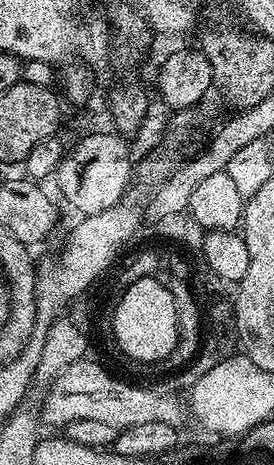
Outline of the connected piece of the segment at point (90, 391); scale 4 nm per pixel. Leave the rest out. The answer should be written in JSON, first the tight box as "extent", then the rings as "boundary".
{"extent":[39,357,183,430],"boundary":[[[84,357],[69,365],[65,372],[48,386],[39,415],[42,424],[65,428],[79,419],[96,419],[117,430],[127,426],[151,422],[171,423],[180,426],[183,407],[173,395],[159,395],[155,389],[137,387],[121,381],[109,373],[101,364]]]}

